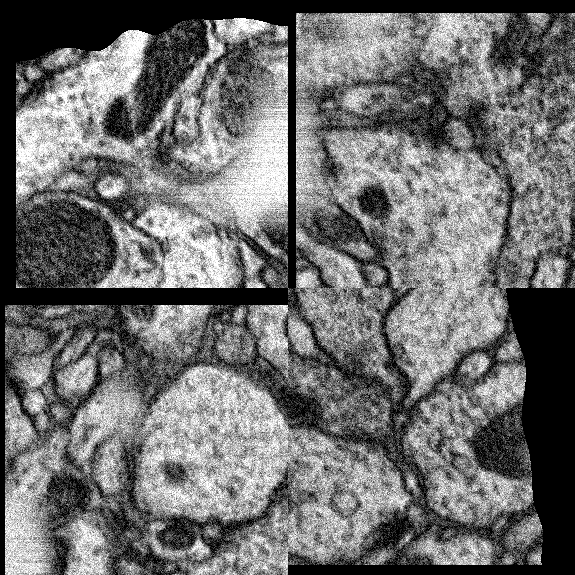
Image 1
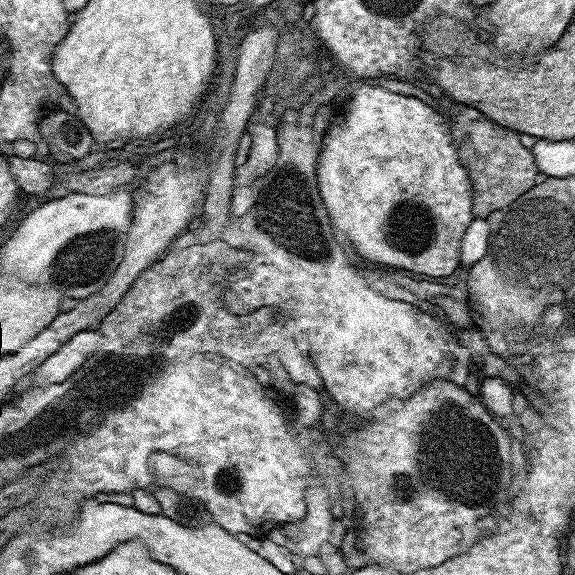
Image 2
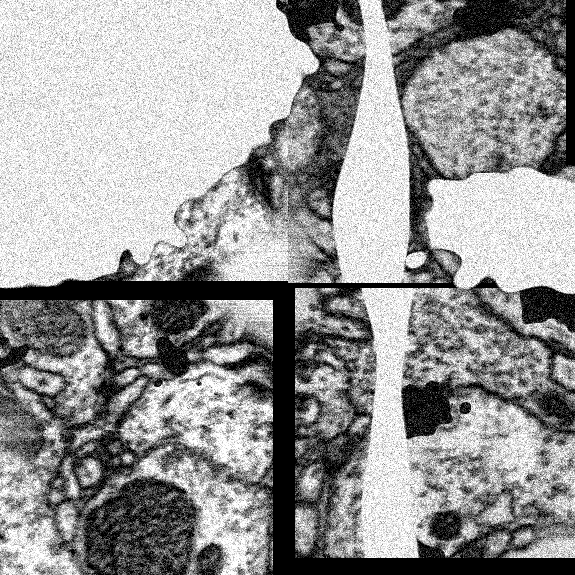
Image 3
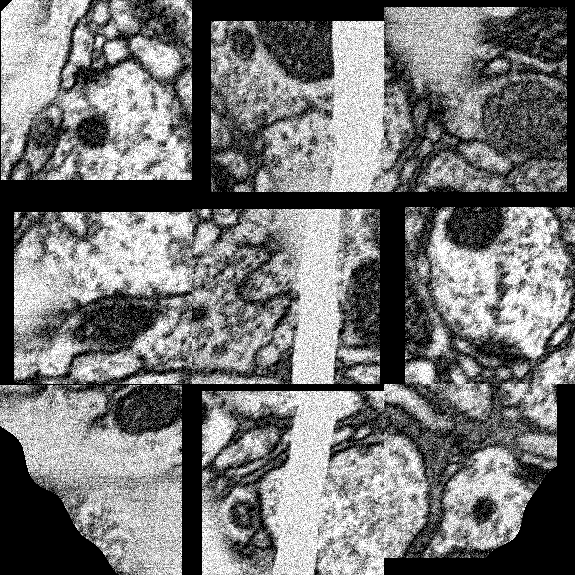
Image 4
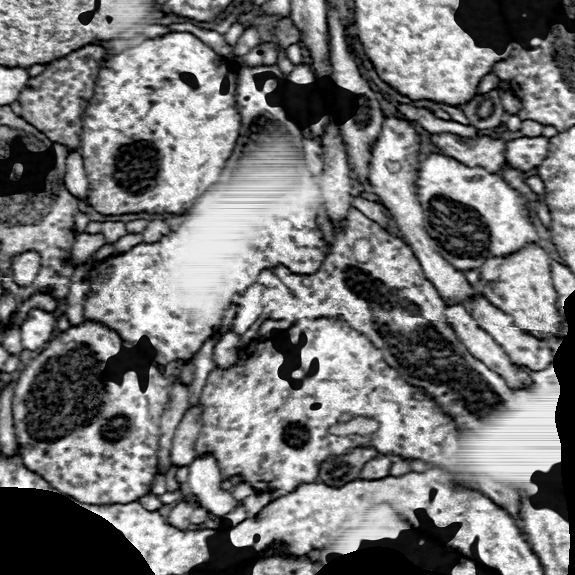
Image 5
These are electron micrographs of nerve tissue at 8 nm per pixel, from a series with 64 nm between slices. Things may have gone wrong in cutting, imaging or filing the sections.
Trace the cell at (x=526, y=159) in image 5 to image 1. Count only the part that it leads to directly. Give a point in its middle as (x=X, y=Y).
(x=127, y=569)

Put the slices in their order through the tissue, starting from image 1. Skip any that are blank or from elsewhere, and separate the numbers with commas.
1, 3, 4, 2, 5

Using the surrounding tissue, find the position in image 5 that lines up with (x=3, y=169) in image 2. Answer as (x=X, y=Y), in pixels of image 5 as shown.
(x=552, y=150)

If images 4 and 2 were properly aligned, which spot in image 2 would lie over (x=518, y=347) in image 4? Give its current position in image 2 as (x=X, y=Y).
(x=353, y=106)

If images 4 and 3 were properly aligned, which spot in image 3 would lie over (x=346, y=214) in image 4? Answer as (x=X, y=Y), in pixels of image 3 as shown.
(x=247, y=377)

